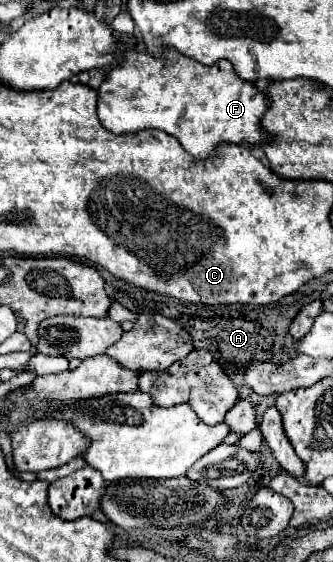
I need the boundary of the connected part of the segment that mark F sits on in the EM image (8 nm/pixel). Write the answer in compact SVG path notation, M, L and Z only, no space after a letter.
M128 46L120 64L116 64L104 82L98 88L98 118L100 124L114 134L134 134L140 130L162 130L182 144L186 152L190 152L196 160L206 160L212 156L214 146L218 142L240 144L242 140L250 144L268 142L268 134L260 130L260 118L268 108L262 92L254 88L252 82L244 82L234 74L234 68L226 60L218 60L212 66L204 66L188 56L178 54L176 50L166 48L166 58L156 58L148 50L138 50L136 46Z

